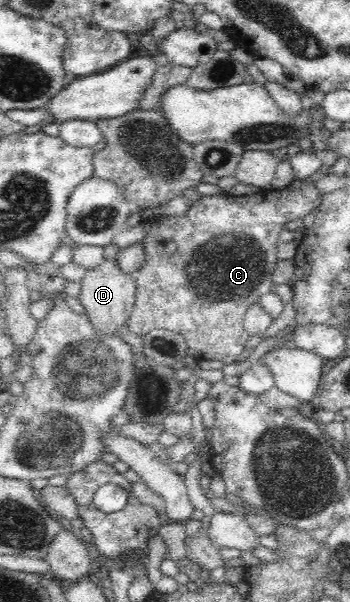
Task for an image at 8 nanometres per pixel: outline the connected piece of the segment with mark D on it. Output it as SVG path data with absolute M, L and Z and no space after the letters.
M105 259L92 269L86 269L80 281L78 295L86 317L99 332L119 335L119 328L125 328L129 314L133 313L136 298L136 280L133 272L123 272L116 259Z

